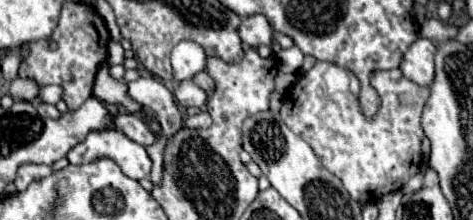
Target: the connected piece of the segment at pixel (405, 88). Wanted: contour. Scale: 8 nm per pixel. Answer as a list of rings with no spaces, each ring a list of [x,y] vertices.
[[[317,61],[303,73],[283,97],[281,117],[285,125],[305,139],[323,159],[323,167],[337,175],[349,195],[359,203],[377,203],[383,195],[399,191],[411,175],[421,171],[421,111],[429,87],[411,83],[399,69],[377,71],[371,79],[381,103],[379,111],[367,119],[359,111],[359,81],[329,61]]]

